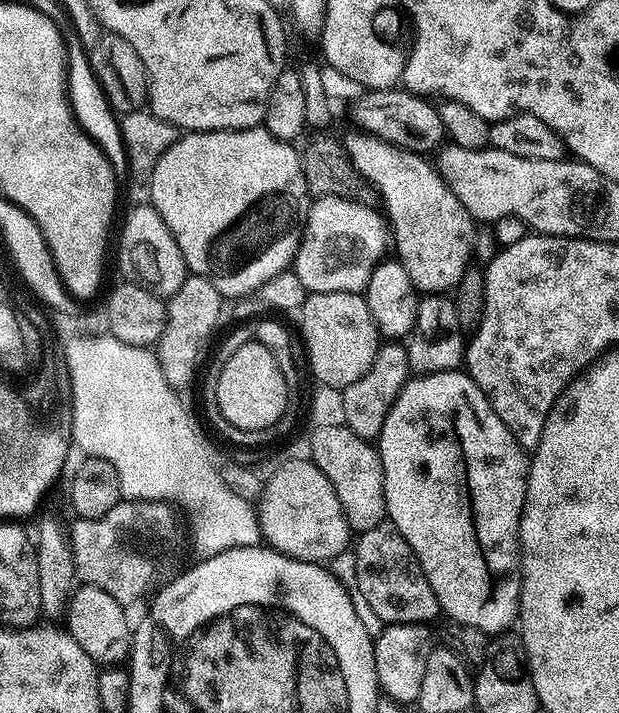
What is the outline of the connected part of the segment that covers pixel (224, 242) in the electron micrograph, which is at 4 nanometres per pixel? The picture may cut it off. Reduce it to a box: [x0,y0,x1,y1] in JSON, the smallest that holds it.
[150,126,310,297]

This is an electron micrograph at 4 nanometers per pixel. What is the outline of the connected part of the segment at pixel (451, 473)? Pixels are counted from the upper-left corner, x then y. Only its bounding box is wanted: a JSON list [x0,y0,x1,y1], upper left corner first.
[378,370,529,634]

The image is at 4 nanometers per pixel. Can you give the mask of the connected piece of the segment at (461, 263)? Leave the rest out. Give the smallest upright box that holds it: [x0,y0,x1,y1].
[342,131,477,294]

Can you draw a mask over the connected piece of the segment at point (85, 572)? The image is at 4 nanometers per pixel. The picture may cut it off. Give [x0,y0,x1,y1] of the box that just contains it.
[70,498,186,606]

